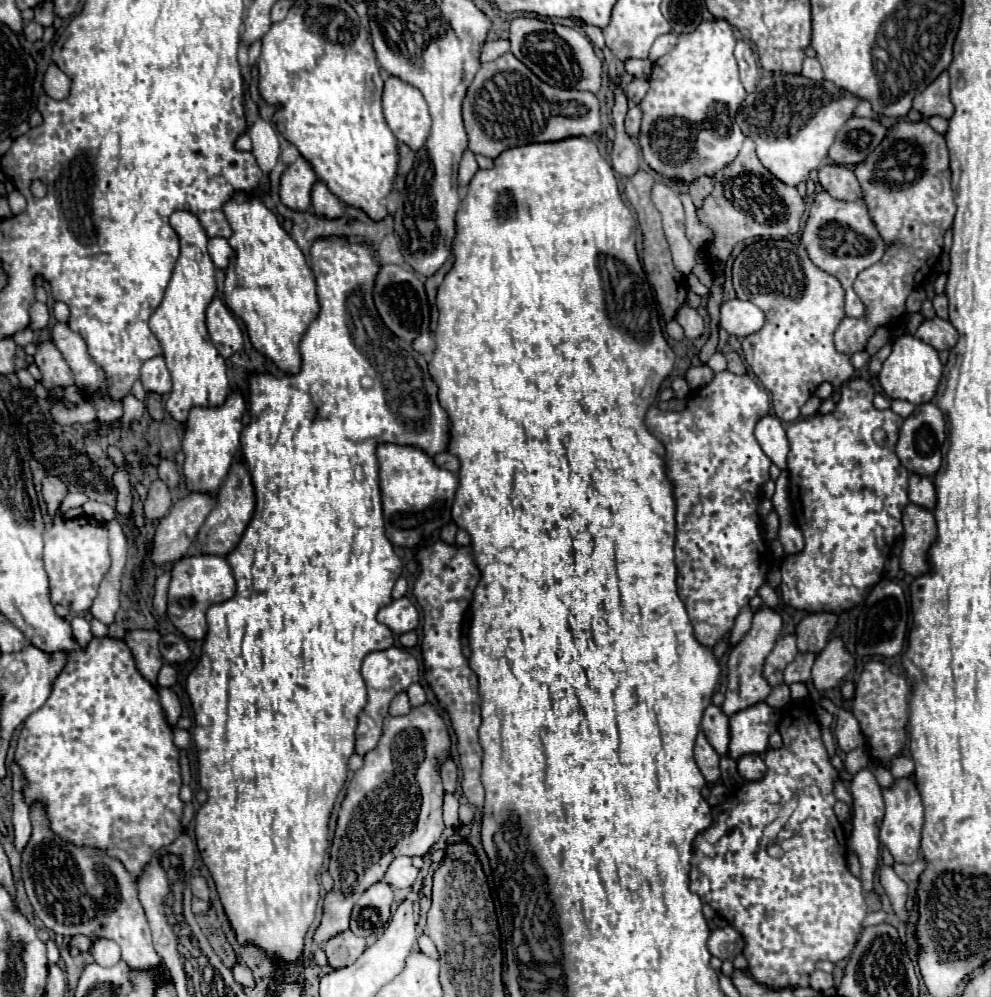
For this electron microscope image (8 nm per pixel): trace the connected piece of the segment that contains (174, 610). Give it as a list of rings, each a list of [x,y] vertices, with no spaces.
[[[216,555],[184,557],[172,569],[172,581],[168,591],[168,617],[184,637],[204,639],[208,607],[232,599],[234,593],[236,593],[234,577],[224,557],[216,557]]]

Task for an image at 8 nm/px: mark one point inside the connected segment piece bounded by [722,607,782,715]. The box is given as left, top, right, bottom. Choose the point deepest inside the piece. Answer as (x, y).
(746, 686)

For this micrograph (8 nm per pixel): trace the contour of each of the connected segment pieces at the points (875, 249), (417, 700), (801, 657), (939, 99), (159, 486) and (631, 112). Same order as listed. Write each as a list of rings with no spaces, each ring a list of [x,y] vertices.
[[[820,191],[810,205],[810,215],[802,231],[802,243],[806,245],[806,251],[812,263],[824,269],[826,273],[834,275],[842,283],[846,291],[846,315],[856,317],[856,319],[864,317],[866,307],[860,301],[860,297],[854,293],[852,283],[858,277],[858,273],[862,273],[864,269],[880,261],[888,247],[882,235],[876,231],[868,215],[868,207],[864,207],[864,201],[846,203],[846,201],[832,199],[826,191]]]
[[[412,683],[412,687],[408,687],[408,697],[410,697],[410,705],[412,707],[418,707],[418,705],[424,705],[426,703],[426,693],[422,689],[420,683]]]
[[[798,653],[796,659],[786,667],[784,671],[784,681],[790,685],[790,683],[808,683],[810,681],[810,669],[812,669],[812,663],[814,663],[816,655],[812,653]]]
[[[944,71],[938,79],[934,79],[918,97],[914,97],[912,105],[924,119],[928,117],[944,117],[950,119],[954,105],[950,101],[950,81],[948,81],[948,71]]]
[[[160,479],[152,481],[150,485],[150,493],[148,499],[144,501],[144,513],[148,519],[162,519],[172,507],[172,499],[170,499],[170,491],[166,487],[166,483],[162,483]]]
[[[630,103],[628,107],[628,115],[626,115],[626,133],[630,137],[636,137],[638,131],[640,131],[640,119],[642,119],[642,111],[638,105]]]

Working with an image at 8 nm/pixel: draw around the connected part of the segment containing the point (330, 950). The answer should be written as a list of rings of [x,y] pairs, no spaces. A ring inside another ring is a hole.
[[[350,929],[342,931],[340,935],[334,935],[332,939],[328,939],[324,943],[324,951],[328,955],[328,963],[330,967],[338,969],[338,967],[346,967],[352,965],[364,951],[366,947],[366,939],[354,935]]]

